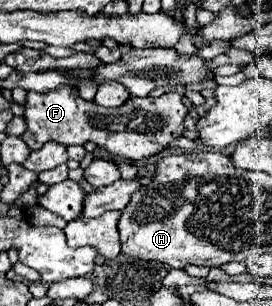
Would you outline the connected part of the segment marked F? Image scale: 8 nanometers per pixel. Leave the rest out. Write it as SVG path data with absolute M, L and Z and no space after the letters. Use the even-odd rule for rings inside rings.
M60 88L54 92L28 92L26 106L26 132L22 140L30 146L30 150L40 150L46 142L58 144L84 144L96 142L108 152L122 156L126 160L138 162L146 160L154 154L164 152L174 140L184 136L184 118L188 116L188 108L182 104L182 96L176 92L166 92L158 98L128 98L126 104L118 108L102 108L92 102L84 102L74 88Z

